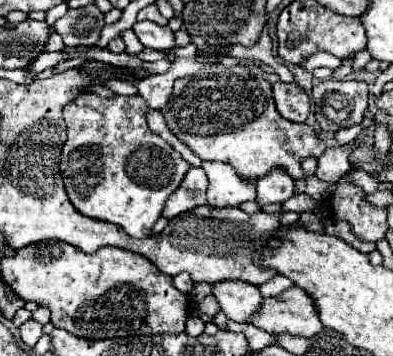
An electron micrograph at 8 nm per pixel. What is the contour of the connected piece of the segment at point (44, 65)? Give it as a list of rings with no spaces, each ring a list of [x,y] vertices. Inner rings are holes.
[[[42,52],[36,59],[34,59],[34,63],[32,63],[32,69],[30,69],[30,73],[32,75],[36,75],[36,73],[42,73],[42,71],[46,71],[48,67],[52,67],[52,65],[56,65],[58,61],[69,60],[71,57],[60,52]]]

